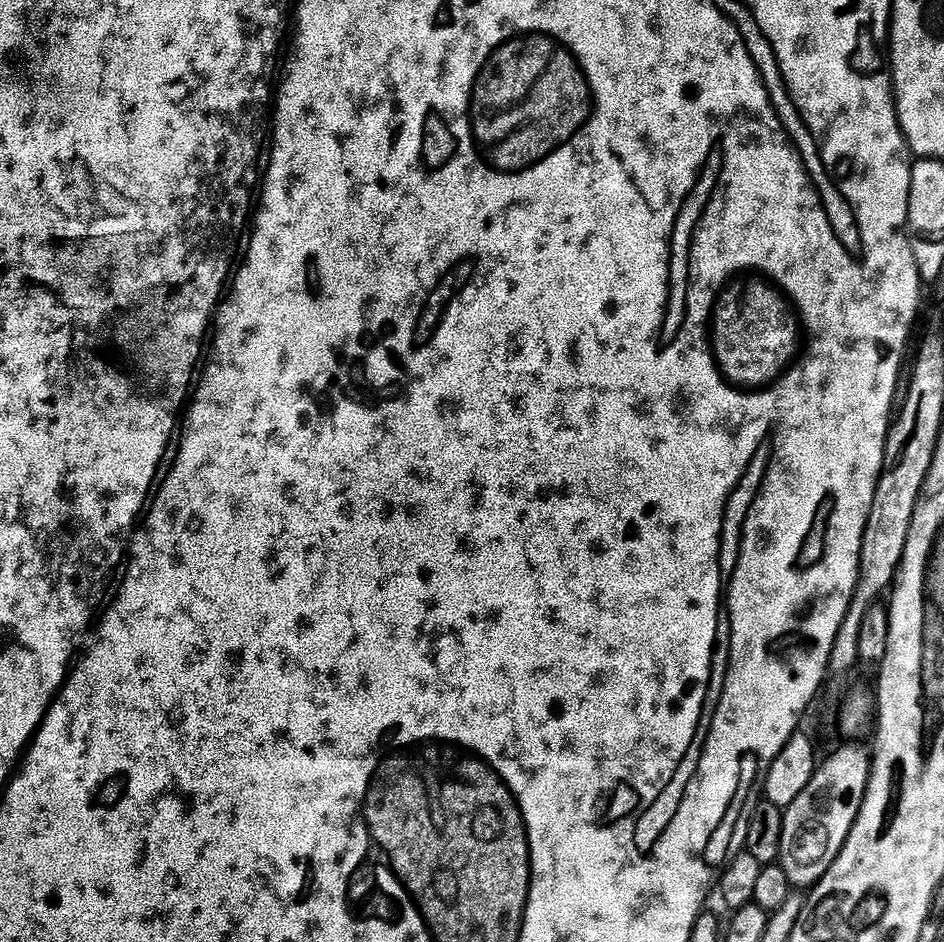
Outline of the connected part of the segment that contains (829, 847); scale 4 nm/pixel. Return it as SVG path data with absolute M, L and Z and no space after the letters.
M836 764L836 768L828 768L824 776L814 773L806 790L794 798L790 807L783 809L784 830L778 864L786 870L786 878L793 889L811 890L816 887L830 866L834 866L856 824L856 796L852 796L852 792L844 792L844 788L840 788L840 780L852 780L852 776L840 776L840 764Z

